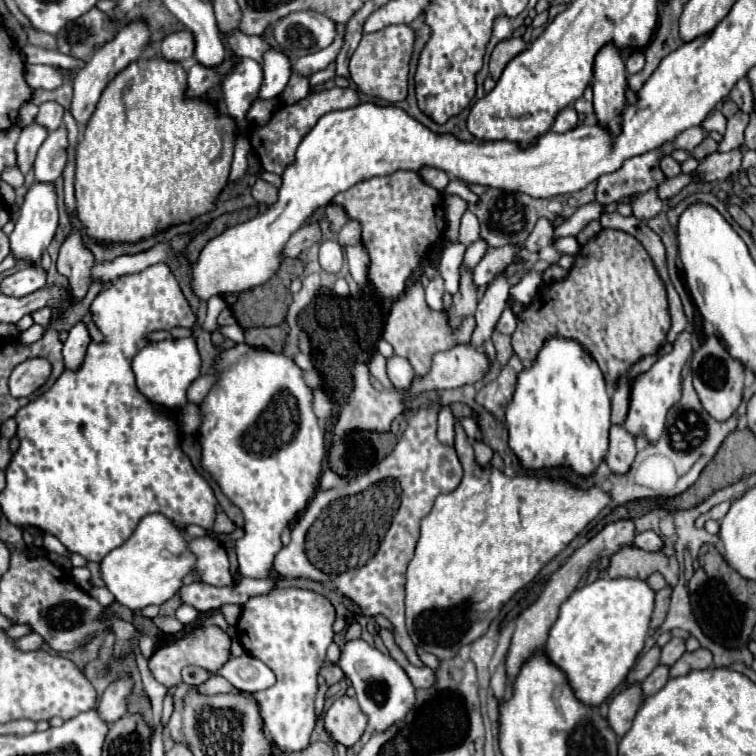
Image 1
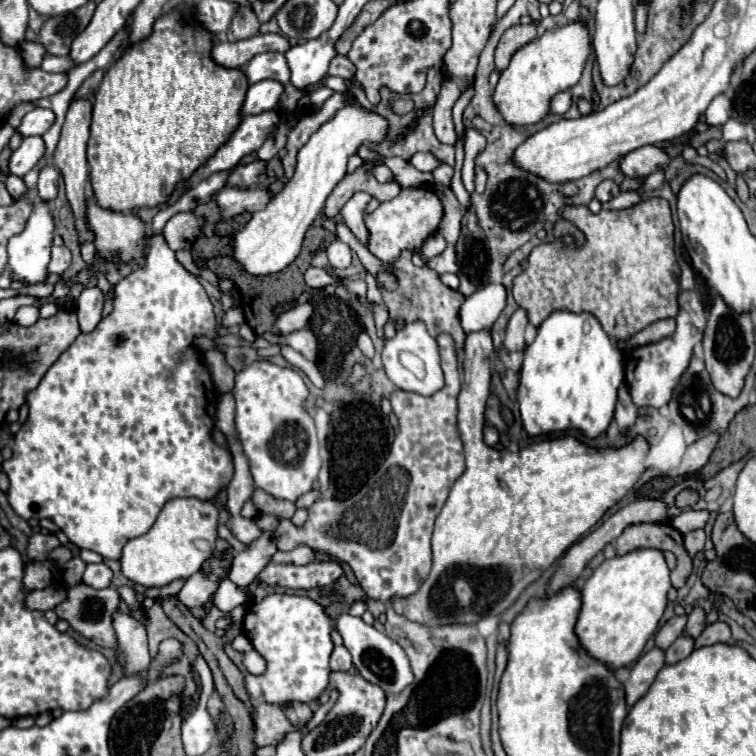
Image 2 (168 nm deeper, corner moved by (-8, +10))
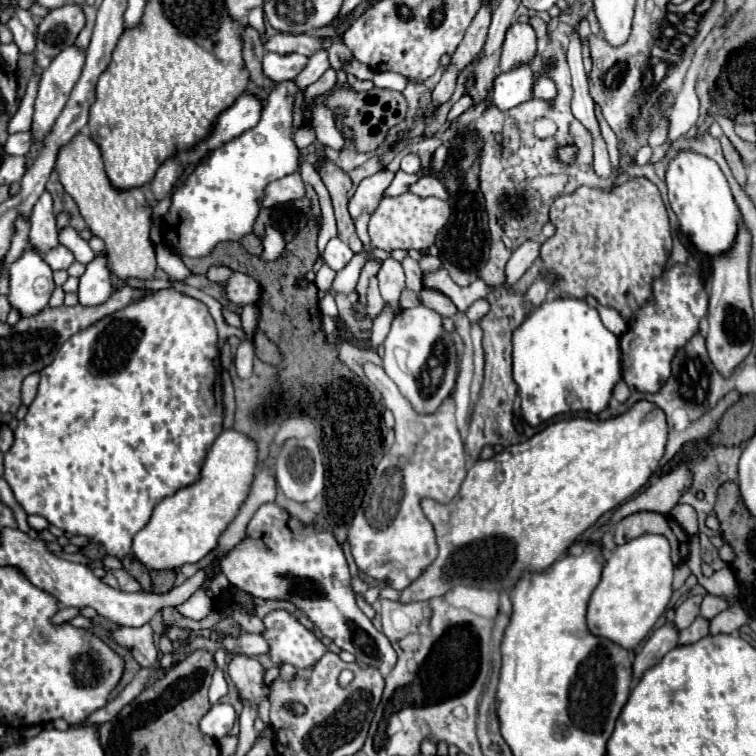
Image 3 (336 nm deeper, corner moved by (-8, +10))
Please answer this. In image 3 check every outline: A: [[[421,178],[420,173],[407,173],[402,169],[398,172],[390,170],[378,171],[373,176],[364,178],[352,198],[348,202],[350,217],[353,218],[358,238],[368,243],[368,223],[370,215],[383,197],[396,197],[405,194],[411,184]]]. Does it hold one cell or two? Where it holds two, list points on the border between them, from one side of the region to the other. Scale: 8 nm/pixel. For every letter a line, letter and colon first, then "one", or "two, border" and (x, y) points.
A: two, border (395, 173), (382, 193), (383, 196)

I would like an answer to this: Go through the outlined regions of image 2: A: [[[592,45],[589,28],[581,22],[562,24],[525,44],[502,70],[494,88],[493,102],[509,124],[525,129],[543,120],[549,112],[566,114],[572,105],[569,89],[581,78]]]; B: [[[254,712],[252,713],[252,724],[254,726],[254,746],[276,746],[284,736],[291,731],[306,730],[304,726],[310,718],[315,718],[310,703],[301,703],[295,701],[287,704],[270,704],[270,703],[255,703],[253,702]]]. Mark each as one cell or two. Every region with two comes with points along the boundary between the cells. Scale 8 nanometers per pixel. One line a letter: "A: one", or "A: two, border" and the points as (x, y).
A: two, border (568, 90), (558, 91), (549, 100), (549, 111)
B: one

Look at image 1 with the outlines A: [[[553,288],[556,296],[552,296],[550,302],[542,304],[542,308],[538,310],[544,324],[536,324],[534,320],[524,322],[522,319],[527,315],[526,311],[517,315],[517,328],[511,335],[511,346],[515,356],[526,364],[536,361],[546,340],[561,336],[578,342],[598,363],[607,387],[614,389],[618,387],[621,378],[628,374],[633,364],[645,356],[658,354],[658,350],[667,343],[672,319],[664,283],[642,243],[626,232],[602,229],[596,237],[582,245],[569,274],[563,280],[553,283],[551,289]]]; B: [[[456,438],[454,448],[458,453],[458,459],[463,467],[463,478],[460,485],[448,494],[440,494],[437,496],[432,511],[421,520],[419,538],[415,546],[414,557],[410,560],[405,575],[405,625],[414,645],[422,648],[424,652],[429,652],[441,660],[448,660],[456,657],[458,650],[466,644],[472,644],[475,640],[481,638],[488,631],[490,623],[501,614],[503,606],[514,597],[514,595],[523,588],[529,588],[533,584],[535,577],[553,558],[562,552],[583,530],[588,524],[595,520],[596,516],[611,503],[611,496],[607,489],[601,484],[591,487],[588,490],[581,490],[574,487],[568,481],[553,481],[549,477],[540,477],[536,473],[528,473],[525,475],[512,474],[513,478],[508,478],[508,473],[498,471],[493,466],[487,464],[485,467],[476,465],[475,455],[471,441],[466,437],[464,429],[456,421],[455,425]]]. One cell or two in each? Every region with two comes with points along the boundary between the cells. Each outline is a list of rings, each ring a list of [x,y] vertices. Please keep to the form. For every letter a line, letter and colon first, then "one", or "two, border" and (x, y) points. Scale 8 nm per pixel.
A: one
B: one

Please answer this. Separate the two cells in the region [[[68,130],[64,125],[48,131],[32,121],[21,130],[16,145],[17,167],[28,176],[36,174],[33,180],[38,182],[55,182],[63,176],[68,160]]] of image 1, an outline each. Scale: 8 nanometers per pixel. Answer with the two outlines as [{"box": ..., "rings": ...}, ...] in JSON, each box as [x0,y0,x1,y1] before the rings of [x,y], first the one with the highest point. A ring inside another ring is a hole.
[{"box":[16,121,49,176],"rings":[[[32,121],[32,124],[21,130],[16,145],[17,167],[25,176],[32,172],[36,153],[44,140],[46,140],[48,133],[49,131],[44,126],[35,121]]]},{"box":[31,125,68,182],"rings":[[[64,125],[48,133],[34,159],[31,174],[36,174],[36,176],[33,180],[55,182],[59,176],[63,176],[66,160],[68,160],[68,154],[66,154],[68,143],[68,130]]]}]

